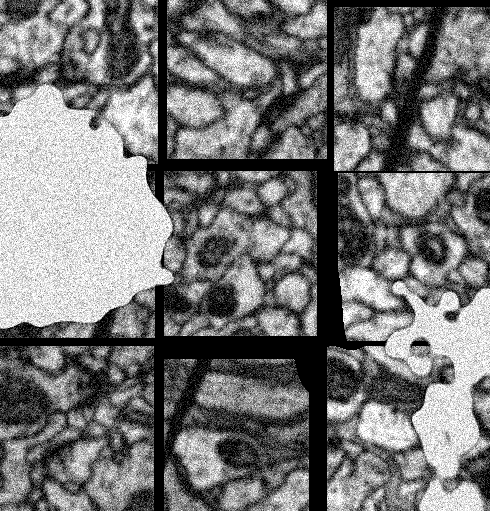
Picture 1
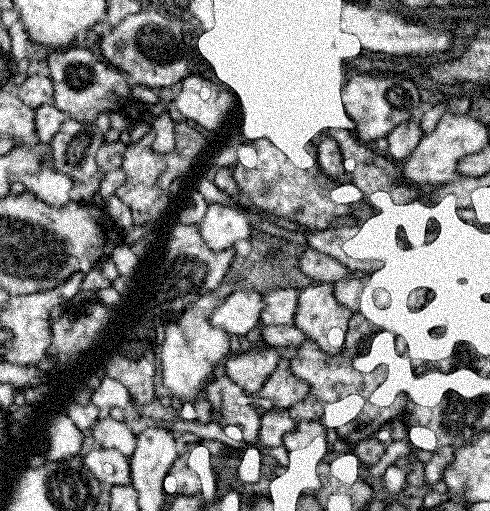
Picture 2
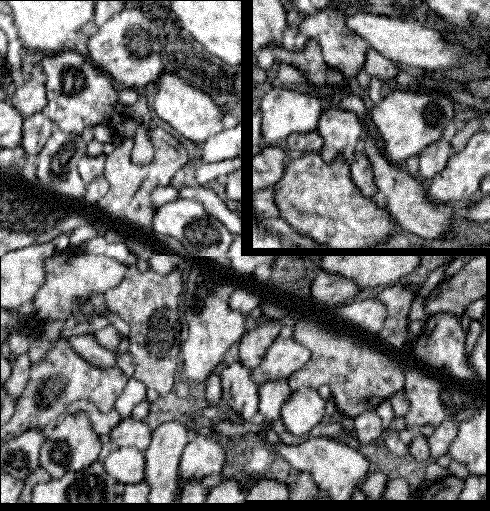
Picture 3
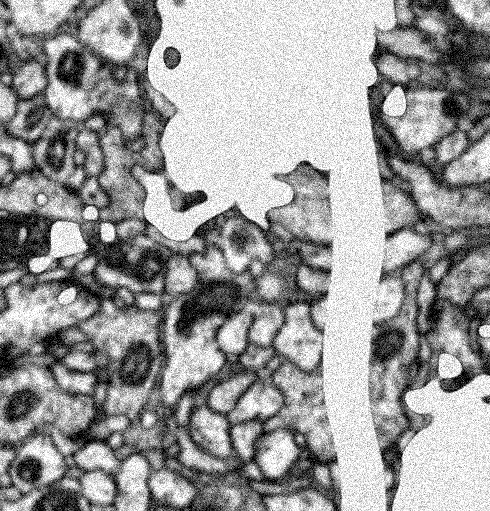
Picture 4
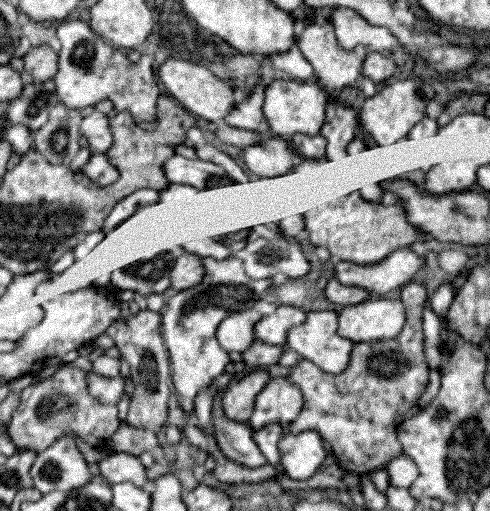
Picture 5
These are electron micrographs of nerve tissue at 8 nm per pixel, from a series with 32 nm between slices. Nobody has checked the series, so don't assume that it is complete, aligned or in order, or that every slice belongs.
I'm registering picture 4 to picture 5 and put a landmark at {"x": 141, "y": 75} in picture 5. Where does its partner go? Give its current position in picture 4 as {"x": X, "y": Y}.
{"x": 128, "y": 90}

